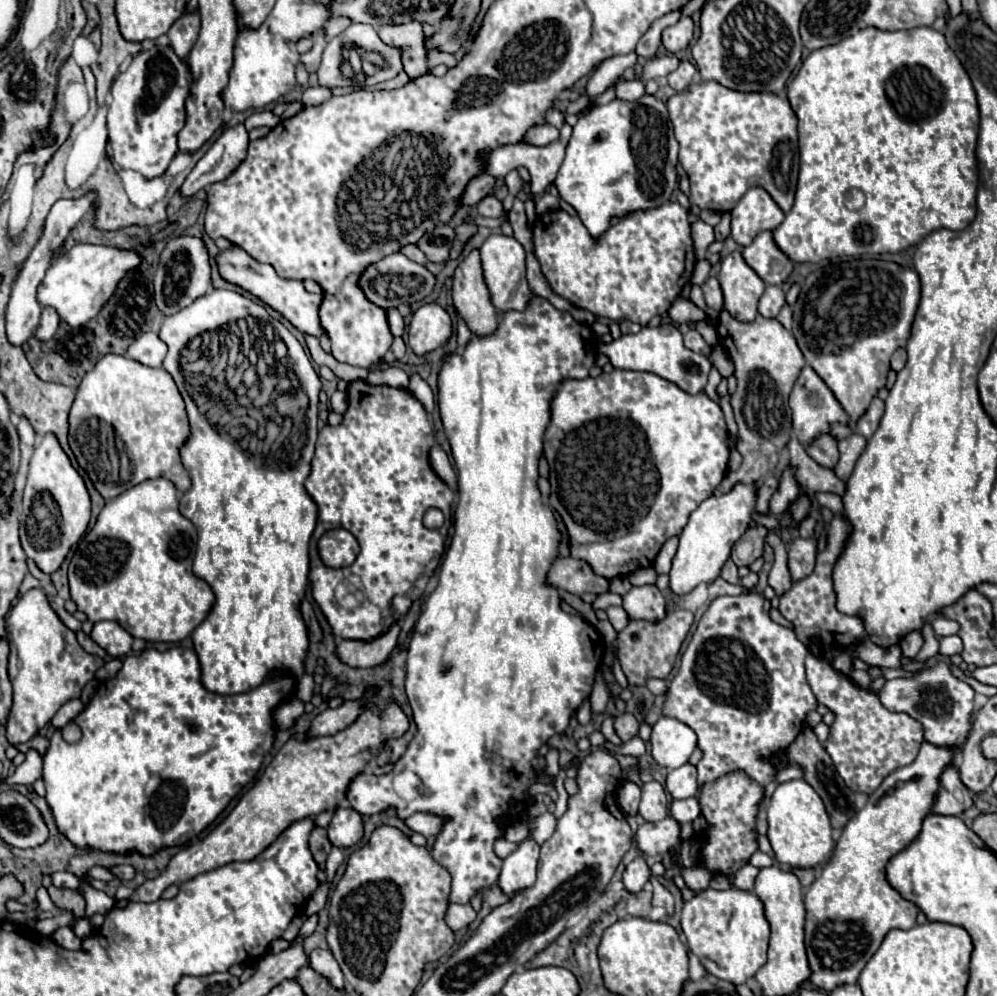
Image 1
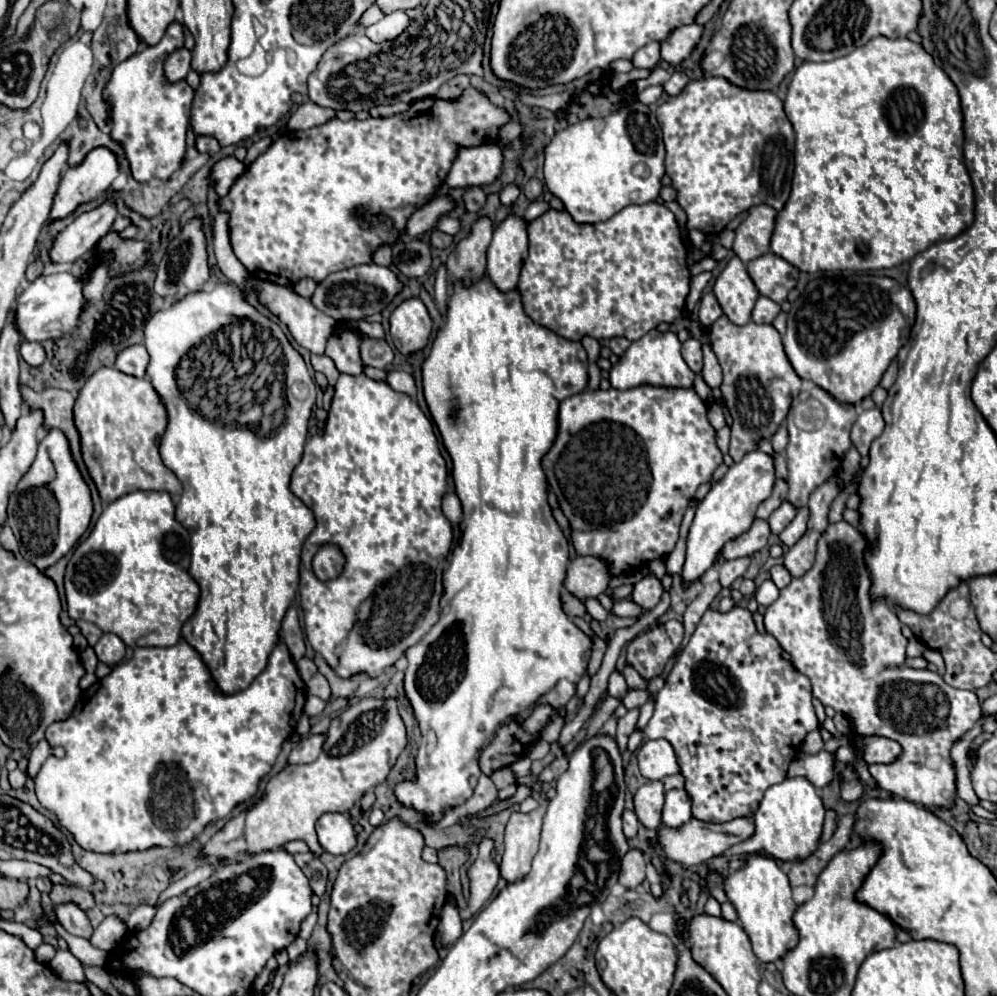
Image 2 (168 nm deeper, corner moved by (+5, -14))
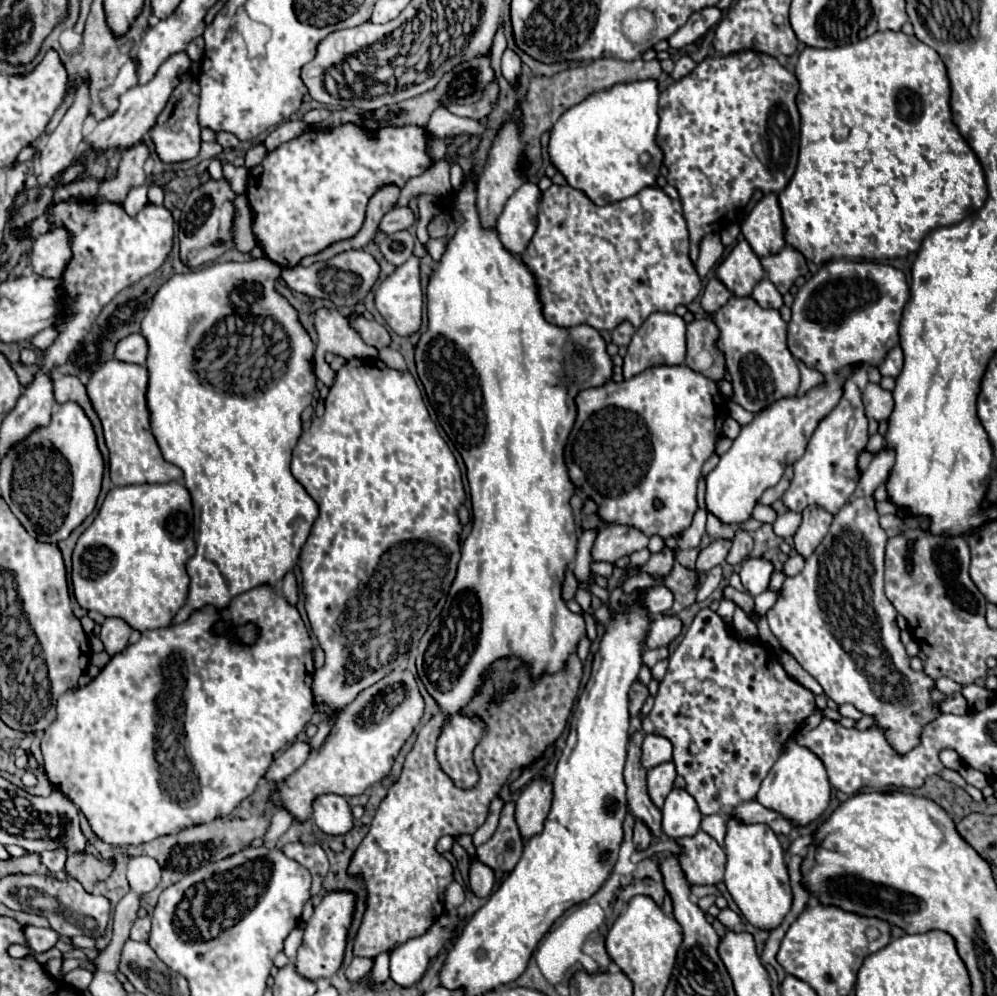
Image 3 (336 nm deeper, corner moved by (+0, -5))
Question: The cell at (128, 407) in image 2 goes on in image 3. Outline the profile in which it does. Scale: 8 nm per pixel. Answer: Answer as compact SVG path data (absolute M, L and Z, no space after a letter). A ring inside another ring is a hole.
M108 360L106 364L102 364L86 384L92 406L104 426L104 438L110 450L110 476L116 486L182 480L182 470L162 458L160 448L150 432L146 386L148 370L144 366L120 360Z

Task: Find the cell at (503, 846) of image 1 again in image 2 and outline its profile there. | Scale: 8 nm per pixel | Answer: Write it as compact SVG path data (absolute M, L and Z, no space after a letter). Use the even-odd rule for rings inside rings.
M483 837L479 843L479 857L473 863L473 867L469 869L469 879L471 879L471 899L469 905L465 909L467 919L473 917L483 903L491 897L497 881L499 881L499 865L497 861L491 857L493 853L494 841L491 837Z

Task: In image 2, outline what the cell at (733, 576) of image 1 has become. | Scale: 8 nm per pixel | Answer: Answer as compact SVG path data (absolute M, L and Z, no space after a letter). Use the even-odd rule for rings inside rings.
M741 557L741 559L727 559L723 563L717 565L717 571L719 571L719 583L723 589L729 589L733 585L735 579L739 579L745 569L749 567L749 559Z

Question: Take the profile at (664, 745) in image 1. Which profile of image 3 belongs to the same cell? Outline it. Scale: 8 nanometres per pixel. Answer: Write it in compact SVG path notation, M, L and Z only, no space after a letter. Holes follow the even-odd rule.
M648 734L642 742L642 756L640 756L640 764L650 770L662 762L670 762L672 760L672 744L656 734Z

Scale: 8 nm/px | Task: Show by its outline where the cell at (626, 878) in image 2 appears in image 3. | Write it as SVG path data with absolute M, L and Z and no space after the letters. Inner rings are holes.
M636 820L636 824L634 824L634 844L636 844L636 850L648 848L650 840L652 840L652 834L650 834L648 826L642 820Z

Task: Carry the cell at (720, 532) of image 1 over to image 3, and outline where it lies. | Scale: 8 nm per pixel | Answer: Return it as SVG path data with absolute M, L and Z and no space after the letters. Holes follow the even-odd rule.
M850 368L848 372L842 372L838 374L838 378L834 380L828 380L828 382L822 382L820 386L808 390L804 396L786 396L786 398L780 398L778 402L772 402L766 410L754 414L754 420L750 424L744 424L738 438L732 442L730 450L724 452L718 460L718 466L708 474L706 478L706 508L716 516L720 518L724 524L740 524L740 522L746 522L750 516L752 516L752 510L756 506L756 502L760 500L762 492L766 488L772 488L778 484L778 480L782 478L784 474L784 468L794 464L806 450L806 434L804 432L814 432L818 422L822 418L826 418L826 414L838 404L838 400L842 398L842 386L844 382L850 378L850 374L854 372L856 368Z

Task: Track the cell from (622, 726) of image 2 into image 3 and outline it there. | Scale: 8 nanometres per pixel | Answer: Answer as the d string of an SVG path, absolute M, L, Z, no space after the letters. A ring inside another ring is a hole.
M636 680L634 686L630 688L630 714L632 714L632 716L640 714L640 708L642 708L642 704L644 704L646 698L648 698L648 688L646 688L646 684L642 684L640 680Z

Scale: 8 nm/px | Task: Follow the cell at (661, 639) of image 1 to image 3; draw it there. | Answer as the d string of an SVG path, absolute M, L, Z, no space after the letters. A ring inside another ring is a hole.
M662 614L662 616L654 618L654 622L650 626L650 634L648 634L646 646L648 648L666 646L666 644L670 644L680 634L680 630L682 630L682 622L676 616Z

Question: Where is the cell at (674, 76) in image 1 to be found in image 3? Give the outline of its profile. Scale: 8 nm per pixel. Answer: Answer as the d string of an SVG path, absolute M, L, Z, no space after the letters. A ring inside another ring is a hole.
M682 56L678 62L676 62L676 68L672 70L672 78L674 80L680 80L680 78L684 78L686 74L690 74L692 70L696 68L696 62L690 58L690 56Z

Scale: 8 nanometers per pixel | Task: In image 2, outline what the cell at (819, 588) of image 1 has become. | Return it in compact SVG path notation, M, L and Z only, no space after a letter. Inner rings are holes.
M839 521L839 523L833 523L827 527L827 531L821 535L819 543L817 543L817 559L813 563L813 567L799 579L793 579L785 589L781 589L781 595L779 599L767 607L767 613L765 613L765 629L767 633L771 633L779 643L781 647L791 655L791 661L793 665L797 667L797 671L801 671L803 675L807 675L811 679L811 685L813 685L813 697L819 699L825 707L833 707L835 711L841 711L845 715L851 717L853 721L853 727L859 735L883 735L883 737L889 737L889 739L895 739L901 743L903 747L903 755L891 763L891 765L871 765L869 767L869 773L875 777L875 781L879 783L881 789L885 791L891 791L895 797L899 799L905 799L905 801L911 801L915 805L921 805L925 809L951 809L955 805L955 797L957 797L957 775L955 775L955 761L951 757L951 749L955 745L955 741L959 741L969 729L973 729L973 725L979 721L981 717L981 707L979 707L979 699L973 691L963 691L963 689L955 689L955 687L949 687L941 675L933 673L933 671L917 671L917 669L907 669L903 667L903 661L905 661L905 647L907 647L908 640L903 637L901 633L901 625L899 625L899 619L897 619L897 613L891 611L891 607L885 605L885 601L871 601L869 599L869 585L871 585L871 579L869 579L869 573L867 573L867 567L865 567L865 561L863 561L863 551L867 547L867 541L863 539L861 531L857 527L851 527L849 523L845 521Z

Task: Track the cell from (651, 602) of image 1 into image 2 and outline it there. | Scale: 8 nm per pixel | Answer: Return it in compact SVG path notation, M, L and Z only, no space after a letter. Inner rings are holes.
M651 575L651 577L645 577L639 583L635 583L631 597L643 611L649 611L651 607L655 607L659 603L661 593L663 593L661 581L655 575Z

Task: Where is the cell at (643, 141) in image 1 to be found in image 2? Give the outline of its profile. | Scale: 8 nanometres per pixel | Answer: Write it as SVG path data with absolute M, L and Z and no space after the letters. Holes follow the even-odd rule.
M637 101L633 105L625 105L621 111L611 113L607 117L585 119L555 133L551 143L545 147L543 171L545 171L547 189L557 199L563 201L565 211L573 217L575 223L585 225L585 223L607 221L627 205L643 205L643 203L657 201L661 193L661 177L665 175L663 161L665 161L665 145L661 139L661 127L655 115L649 111L649 107ZM639 163L649 169L647 177L633 175L633 167Z

